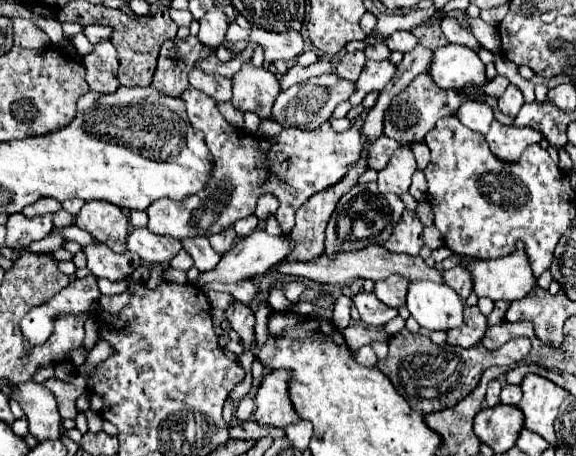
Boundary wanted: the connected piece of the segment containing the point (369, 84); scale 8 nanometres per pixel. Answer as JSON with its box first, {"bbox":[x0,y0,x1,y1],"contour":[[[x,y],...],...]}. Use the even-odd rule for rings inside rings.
{"bbox":[350,61,396,107],"contour":[[[366,61],[356,81],[356,91],[350,97],[350,105],[358,107],[370,91],[382,91],[384,85],[392,81],[394,73],[396,73],[396,65],[392,61]]]}

